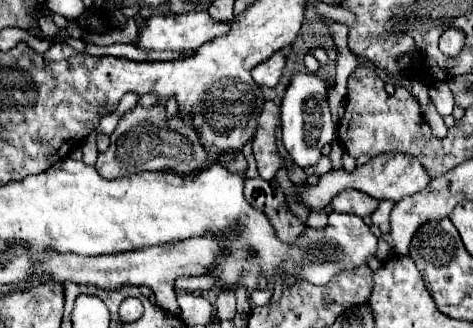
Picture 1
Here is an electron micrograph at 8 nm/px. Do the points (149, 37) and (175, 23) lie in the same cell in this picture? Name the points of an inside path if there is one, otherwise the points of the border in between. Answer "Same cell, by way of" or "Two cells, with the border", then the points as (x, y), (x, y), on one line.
Same cell, by way of (160, 24)

